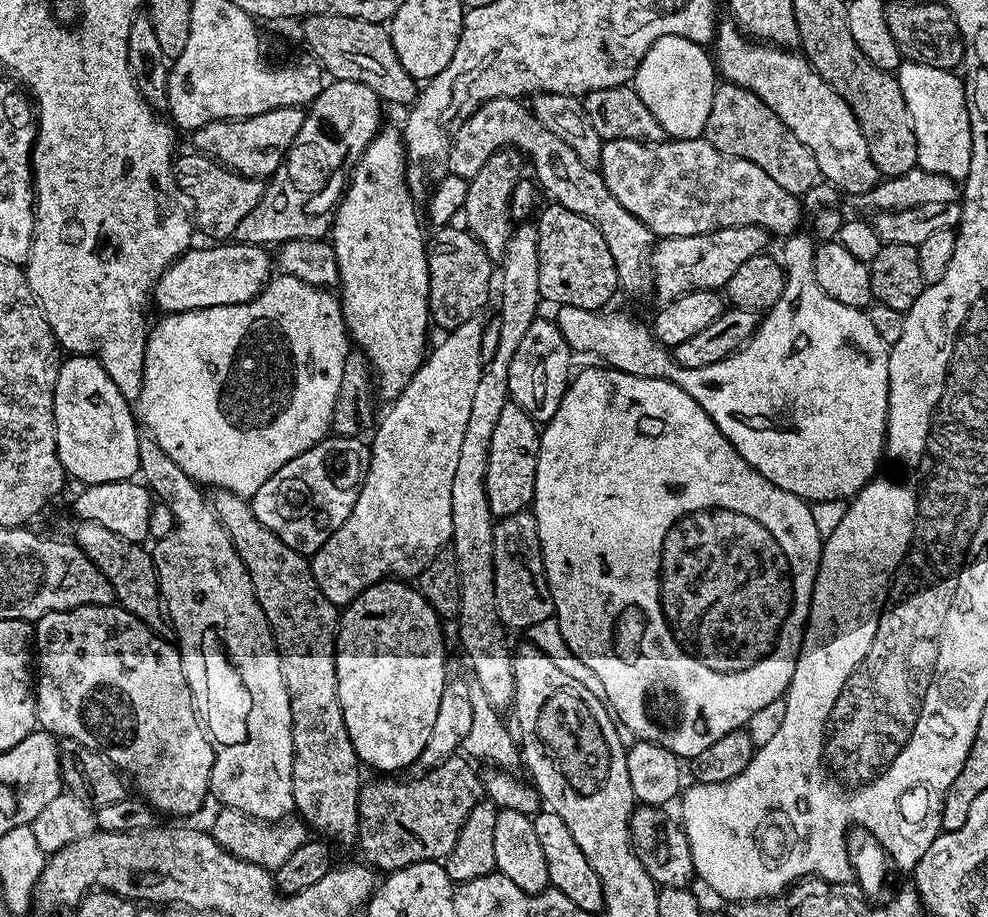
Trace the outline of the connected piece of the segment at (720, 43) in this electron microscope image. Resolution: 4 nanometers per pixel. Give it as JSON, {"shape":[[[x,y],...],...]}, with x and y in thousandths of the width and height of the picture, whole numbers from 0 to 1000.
{"shape":[[[730,25],[726,29],[723,40],[723,69],[728,82],[738,92],[746,92],[767,103],[767,107],[771,107],[771,111],[775,111],[775,116],[779,116],[779,120],[783,120],[783,124],[787,124],[787,129],[791,129],[791,133],[800,137],[804,150],[808,150],[808,155],[812,155],[812,159],[816,159],[824,168],[830,191],[837,200],[851,210],[859,209],[863,216],[877,213],[892,195],[892,190],[881,172],[877,150],[860,116],[856,116],[856,111],[848,107],[846,99],[828,82],[824,72],[820,72],[818,64],[809,56],[772,46],[759,46],[758,40],[744,25],[736,25]]]}

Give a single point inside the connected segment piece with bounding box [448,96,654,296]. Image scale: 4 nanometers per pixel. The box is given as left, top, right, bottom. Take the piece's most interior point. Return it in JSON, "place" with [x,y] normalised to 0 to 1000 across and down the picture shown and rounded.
{"place":[511,133]}

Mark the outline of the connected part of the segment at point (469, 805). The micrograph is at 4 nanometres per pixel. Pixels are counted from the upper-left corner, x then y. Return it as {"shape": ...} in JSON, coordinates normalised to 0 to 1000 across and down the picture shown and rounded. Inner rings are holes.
{"shape":[[[463,822],[451,827],[442,838],[428,843],[426,851],[401,851],[405,848],[381,848],[364,860],[362,888],[364,889],[364,911],[362,925],[368,928],[367,937],[378,948],[386,952],[401,951],[405,947],[415,944],[419,940],[452,939],[455,927],[460,927],[460,918],[464,918],[464,907],[468,905],[468,896],[472,896],[472,888],[480,883],[480,879],[491,867],[488,846],[481,842],[479,830]]]}

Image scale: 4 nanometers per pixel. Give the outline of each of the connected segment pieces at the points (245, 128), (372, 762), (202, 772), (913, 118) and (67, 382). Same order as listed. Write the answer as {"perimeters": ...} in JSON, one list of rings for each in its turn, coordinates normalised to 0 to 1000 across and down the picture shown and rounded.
{"perimeters":[[[[286,118],[273,120],[269,124],[257,124],[257,129],[213,133],[193,145],[194,157],[202,170],[212,170],[215,174],[220,174],[234,188],[246,192],[270,194],[287,178],[298,150],[302,150],[308,124],[308,118]]],[[[390,630],[379,639],[366,643],[362,652],[358,652],[343,668],[340,687],[340,730],[342,731],[342,766],[346,770],[346,783],[350,783],[350,796],[354,800],[354,809],[360,819],[365,834],[382,838],[385,844],[401,844],[404,838],[420,834],[421,828],[427,822],[427,814],[431,814],[435,805],[435,796],[439,796],[439,787],[443,783],[445,763],[451,757],[449,745],[453,742],[453,720],[449,716],[449,689],[445,686],[446,673],[433,658],[431,652],[417,638],[405,630]]],[[[114,656],[112,659],[88,659],[87,661],[79,661],[75,665],[63,665],[62,667],[52,667],[44,672],[41,676],[35,677],[34,680],[34,754],[36,757],[36,788],[46,798],[53,799],[58,805],[66,807],[74,807],[83,814],[87,814],[96,820],[102,820],[112,833],[117,836],[122,843],[132,845],[138,850],[138,859],[144,866],[144,871],[151,881],[157,883],[159,887],[167,885],[170,890],[194,890],[206,877],[206,871],[212,871],[213,856],[215,853],[215,836],[217,835],[217,818],[215,817],[215,808],[212,807],[210,797],[204,788],[203,782],[200,780],[200,769],[194,764],[194,754],[188,744],[188,735],[184,731],[184,718],[182,716],[182,708],[178,706],[177,701],[171,700],[170,702],[159,690],[155,689],[149,680],[145,680],[140,674],[136,674],[136,670],[132,670],[127,663],[121,662],[120,659]]],[[[922,68],[912,69],[906,84],[907,88],[911,91],[913,107],[917,107],[917,120],[921,124],[921,133],[927,152],[928,180],[941,190],[951,190],[969,198],[979,196],[982,190],[984,143],[982,142],[982,124],[975,86],[967,77],[959,74],[946,74]]],[[[70,387],[55,421],[55,460],[59,499],[66,516],[82,529],[133,523],[142,514],[140,458],[132,437],[94,388]]]]}

